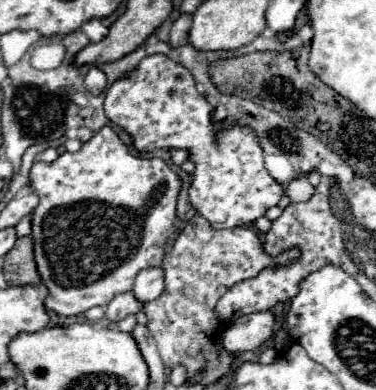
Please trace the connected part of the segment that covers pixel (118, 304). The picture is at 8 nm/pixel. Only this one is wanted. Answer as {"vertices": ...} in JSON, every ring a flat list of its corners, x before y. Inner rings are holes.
{"vertices":[[125,292,125,294,117,294,109,304,107,304,107,308,105,308,105,316,107,316,107,320,111,322,111,324,115,324,115,322,119,322,119,320,123,320,125,316,129,316,129,314,137,314,141,310,141,306,139,306,139,302,135,300,135,296,131,294,131,292]]}

